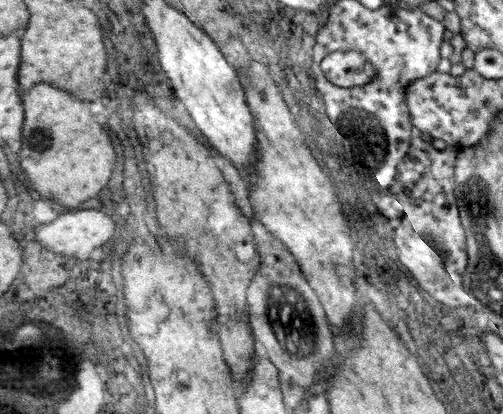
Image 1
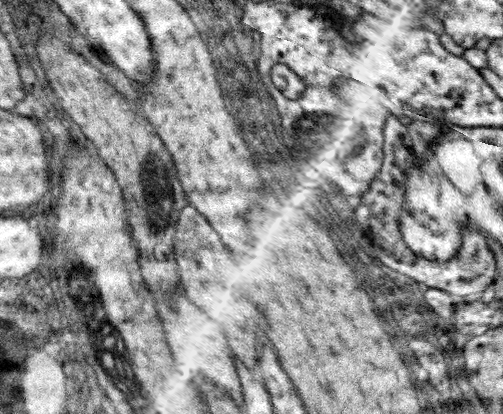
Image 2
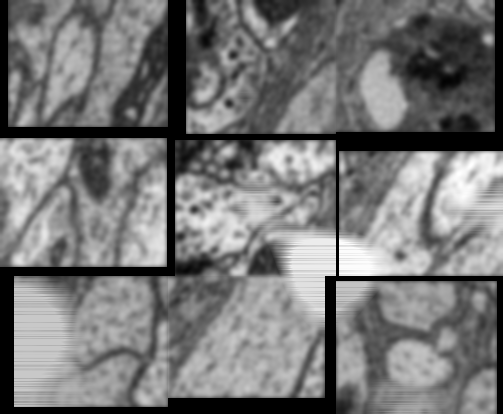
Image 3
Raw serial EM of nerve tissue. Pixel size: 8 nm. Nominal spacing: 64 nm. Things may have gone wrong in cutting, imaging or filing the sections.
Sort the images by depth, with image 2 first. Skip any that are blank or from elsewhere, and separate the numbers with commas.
2, 3, 1

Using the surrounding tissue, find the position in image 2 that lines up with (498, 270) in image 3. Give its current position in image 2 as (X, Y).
(94, 130)

